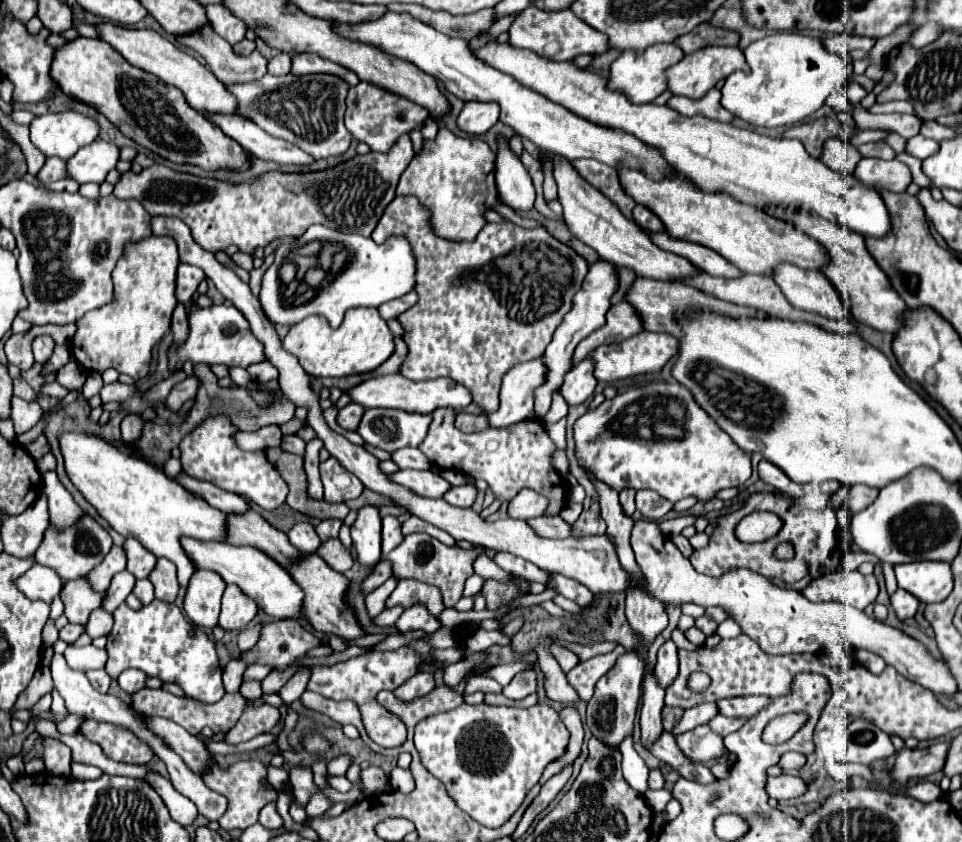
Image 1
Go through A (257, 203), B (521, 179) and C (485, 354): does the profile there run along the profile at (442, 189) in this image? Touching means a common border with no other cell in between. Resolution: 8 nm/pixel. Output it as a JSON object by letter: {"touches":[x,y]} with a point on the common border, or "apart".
{"A":{"touches":[402,174]},"B":{"touches":[495,179]},"C":{"touches":[433,225]}}

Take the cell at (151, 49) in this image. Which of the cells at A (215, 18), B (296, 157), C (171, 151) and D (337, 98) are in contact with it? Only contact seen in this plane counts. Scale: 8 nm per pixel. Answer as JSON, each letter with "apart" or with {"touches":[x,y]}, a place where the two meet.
{"A":"apart","B":{"touches":[220,113]},"C":{"touches":[150,73]},"D":{"touches":[233,96]}}

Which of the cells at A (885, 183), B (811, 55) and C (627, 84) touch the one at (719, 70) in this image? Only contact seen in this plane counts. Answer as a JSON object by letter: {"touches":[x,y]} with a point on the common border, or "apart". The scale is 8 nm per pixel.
{"A":"apart","B":{"touches":[740,70]},"C":{"touches":[668,68]}}

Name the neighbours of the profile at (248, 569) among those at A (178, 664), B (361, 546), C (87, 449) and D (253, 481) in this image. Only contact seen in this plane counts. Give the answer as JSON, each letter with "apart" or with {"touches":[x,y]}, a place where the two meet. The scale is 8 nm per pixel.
{"A":"apart","B":"apart","C":{"touches":[196,539]},"D":"apart"}

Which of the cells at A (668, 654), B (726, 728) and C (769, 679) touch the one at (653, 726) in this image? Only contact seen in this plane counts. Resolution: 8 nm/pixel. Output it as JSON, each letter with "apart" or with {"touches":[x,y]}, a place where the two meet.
{"A":{"touches":[656,681]},"B":"apart","C":{"touches":[664,698]}}

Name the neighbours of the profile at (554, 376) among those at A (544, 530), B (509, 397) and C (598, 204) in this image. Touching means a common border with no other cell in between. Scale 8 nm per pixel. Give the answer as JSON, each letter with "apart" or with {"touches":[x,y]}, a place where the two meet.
{"A":"apart","B":{"touches":[540,384]},"C":{"touches":[608,261]}}

